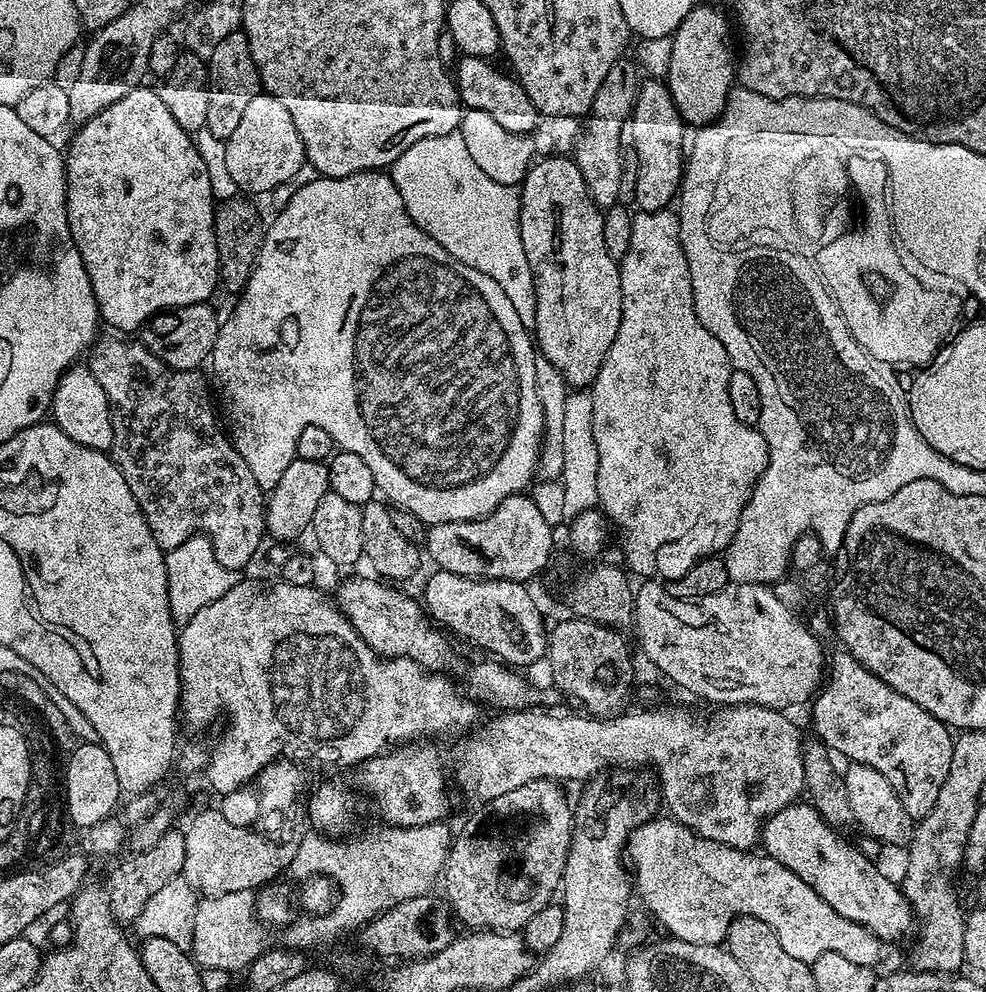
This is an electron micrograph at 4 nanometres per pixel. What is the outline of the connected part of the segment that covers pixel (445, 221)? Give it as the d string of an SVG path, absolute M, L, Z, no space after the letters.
M459 131L451 132L445 136L431 136L426 140L419 140L412 144L410 150L406 150L396 161L394 161L390 169L390 175L394 182L394 186L398 186L398 194L402 194L402 202L406 206L406 210L410 214L412 221L415 222L415 224L418 225L430 238L434 238L434 242L438 242L455 258L455 260L460 260L466 266L470 266L474 270L478 270L482 274L494 278L494 282L498 282L498 286L502 286L502 290L506 290L506 298L510 298L514 310L518 310L518 318L522 318L522 326L529 330L535 329L536 291L534 290L534 278L532 277L532 271L530 270L530 262L526 262L526 250L522 246L519 191L517 191L511 184L499 184L498 182L494 182L494 178L490 178L490 174L486 174L486 170L482 170L482 166L478 166L478 162L474 162L474 158L466 146L464 137Z

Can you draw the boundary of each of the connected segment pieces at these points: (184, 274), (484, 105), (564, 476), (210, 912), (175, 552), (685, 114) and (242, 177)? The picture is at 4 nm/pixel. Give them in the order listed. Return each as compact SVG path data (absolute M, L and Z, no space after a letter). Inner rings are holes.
M141 86L130 90L118 102L106 106L94 118L75 129L76 137L72 145L66 148L66 179L68 181L68 225L76 243L78 254L86 266L86 274L92 283L96 295L96 307L100 309L103 323L113 324L120 328L123 324L144 324L155 312L185 308L191 304L202 304L211 301L212 291L216 283L221 283L220 263L218 262L218 245L216 245L216 210L212 187L210 186L210 170L206 170L206 162L202 162L202 154L198 154L193 137L178 122L166 105L162 103L159 91L155 87Z
M461 55L459 59L460 61L456 64L456 72L454 68L454 79L456 88L460 92L461 105L465 109L490 114L490 118L494 118L494 122L498 122L498 126L519 136L526 136L535 130L542 117L534 106L534 102L530 102L530 98L519 80L513 78L507 71L505 71L506 73L499 72L492 62L483 56Z
M576 390L566 402L562 421L562 470L558 485L564 491L564 512L569 518L581 517L599 505L598 442L594 442L594 402L591 395Z
M254 890L228 892L205 897L198 904L191 955L203 969L218 969L226 974L246 970L266 950L263 927L259 923L259 901Z
M191 536L182 546L167 549L164 561L166 562L170 614L180 626L190 622L190 618L194 618L198 610L222 598L238 582L237 573L218 562L212 549L212 542L207 536Z
M704 2L697 3L671 37L673 54L666 83L685 125L692 127L693 124L696 130L715 124L724 115L729 97L723 96L720 88L735 85L738 80L738 52L732 49L733 25L729 17L717 8Z
M255 96L246 105L246 111L238 121L234 134L230 134L226 142L226 166L230 169L230 178L234 178L237 189L244 194L274 190L290 182L304 163L306 157L302 138L298 138L290 110L286 110L286 106L276 96Z

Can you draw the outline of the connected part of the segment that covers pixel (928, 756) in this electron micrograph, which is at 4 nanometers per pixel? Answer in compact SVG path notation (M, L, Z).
M840 650L833 660L831 657L826 683L819 689L811 704L812 724L816 727L815 735L827 748L833 753L841 752L842 755L849 756L848 760L853 764L864 764L878 770L879 774L893 786L902 806L905 807L906 814L913 821L924 820L926 814L934 810L934 802L938 802L938 790L942 790L942 782L946 782L946 774L950 774L954 736L947 724L934 718L934 714L922 710L918 702L910 702L910 698L891 688L869 668L862 667L859 660L847 650Z

